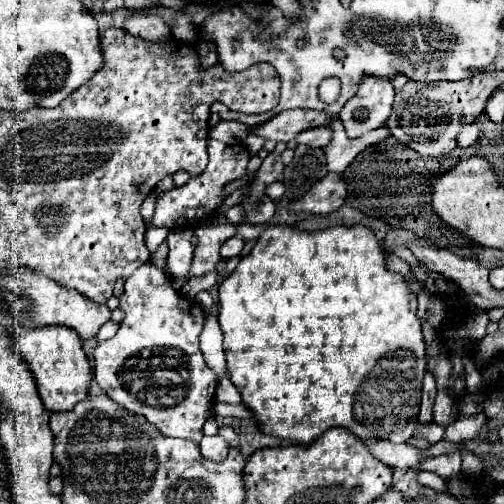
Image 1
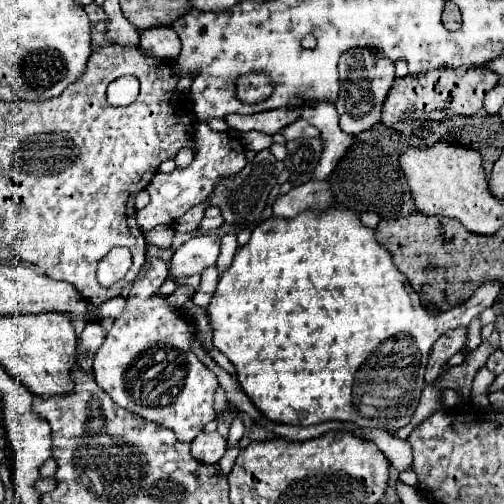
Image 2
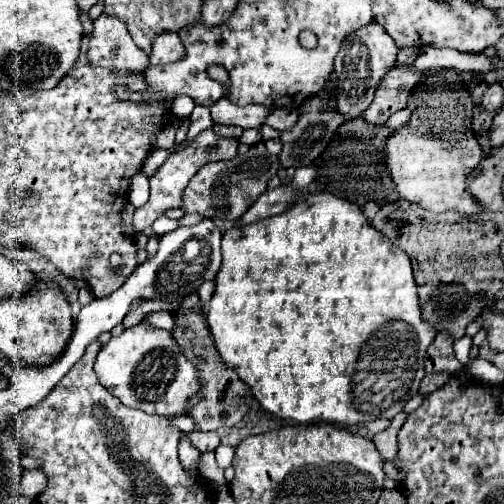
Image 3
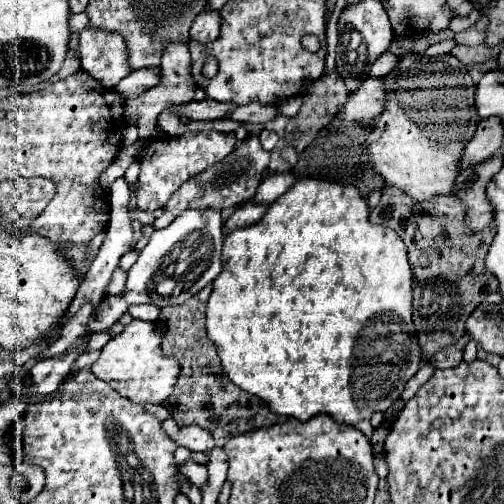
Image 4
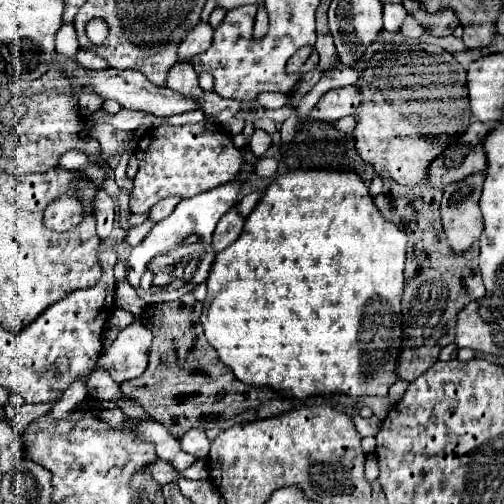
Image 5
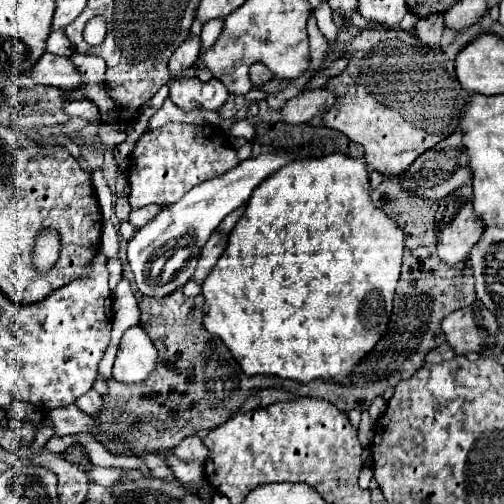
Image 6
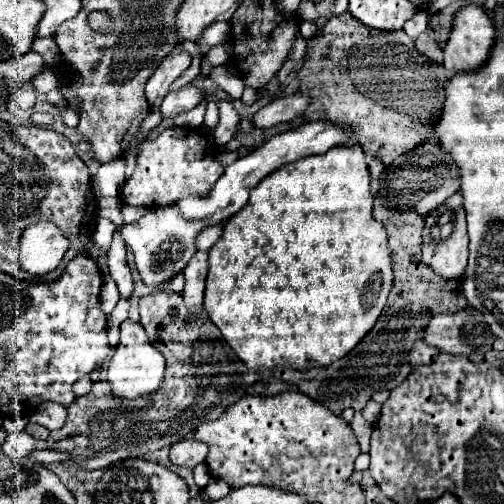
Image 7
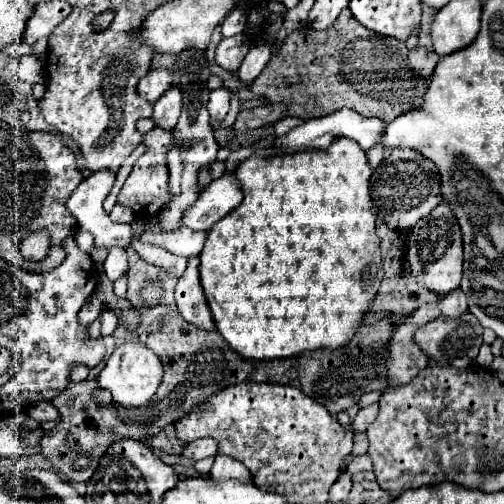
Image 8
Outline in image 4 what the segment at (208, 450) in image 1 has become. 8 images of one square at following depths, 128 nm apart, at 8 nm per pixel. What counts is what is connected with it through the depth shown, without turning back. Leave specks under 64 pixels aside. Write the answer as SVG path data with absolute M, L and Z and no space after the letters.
M172 418L162 422L162 428L166 430L166 434L178 444L184 446L192 452L210 452L216 444L214 438L208 430L204 428L196 428L196 426L178 426Z

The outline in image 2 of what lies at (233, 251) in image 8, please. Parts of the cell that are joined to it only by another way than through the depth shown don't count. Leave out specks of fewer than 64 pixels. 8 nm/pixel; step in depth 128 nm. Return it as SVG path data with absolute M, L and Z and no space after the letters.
M330 208L326 212L314 212L314 210L302 212L290 220L288 218L264 220L252 232L252 240L244 248L238 248L232 266L222 274L222 280L218 282L214 298L208 306L208 316L210 316L212 328L214 328L214 346L236 366L236 378L238 378L244 394L272 422L312 426L312 424L320 424L326 420L340 420L340 422L348 420L348 422L358 424L360 428L380 428L380 430L394 434L396 430L404 428L410 422L410 418L420 402L420 394L424 390L424 372L426 372L426 364L428 364L426 354L430 352L432 344L446 330L458 328L458 326L468 326L472 318L476 318L482 310L486 310L494 302L500 286L502 286L500 280L490 280L488 284L480 286L464 304L444 312L442 316L430 316L422 308L420 296L410 288L408 278L394 266L392 256L376 242L374 230L366 228L354 212Z

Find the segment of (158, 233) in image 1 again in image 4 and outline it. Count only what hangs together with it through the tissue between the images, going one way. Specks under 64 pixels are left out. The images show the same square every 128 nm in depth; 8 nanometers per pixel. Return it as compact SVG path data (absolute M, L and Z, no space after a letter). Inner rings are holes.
M132 320L126 330L114 336L104 348L100 358L92 364L92 372L112 384L112 388L136 404L164 404L172 394L180 376L180 362L174 356L160 352L160 332L152 322ZM186 460L182 466L180 466L180 474L188 480L188 482L192 482L194 486L204 486L206 484L206 478L208 478L208 470L206 470L206 466L202 466L202 464L198 464L198 462L194 462L194 460Z

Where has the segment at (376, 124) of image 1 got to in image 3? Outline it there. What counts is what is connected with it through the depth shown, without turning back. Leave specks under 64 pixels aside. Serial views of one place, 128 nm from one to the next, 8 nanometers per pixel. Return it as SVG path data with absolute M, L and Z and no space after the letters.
M368 24L366 28L360 28L358 32L350 34L344 40L344 44L334 60L334 74L338 80L336 104L338 104L340 114L346 120L360 118L366 112L366 108L372 104L372 96L374 96L380 80L386 76L388 70L392 70L396 66L396 54L398 54L398 48L396 48L394 40L378 24Z

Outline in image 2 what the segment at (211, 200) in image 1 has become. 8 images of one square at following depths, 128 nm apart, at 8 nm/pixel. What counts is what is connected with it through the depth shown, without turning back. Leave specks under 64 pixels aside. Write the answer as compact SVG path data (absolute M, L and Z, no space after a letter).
M198 124L194 142L196 142L198 150L196 150L194 162L188 168L174 170L172 174L158 172L154 176L154 180L150 182L150 186L146 188L150 194L150 204L136 212L136 220L138 220L138 226L142 228L142 232L148 232L160 224L174 224L186 210L204 202L212 194L218 180L230 178L246 166L244 144L226 132L212 132L208 128L208 124Z

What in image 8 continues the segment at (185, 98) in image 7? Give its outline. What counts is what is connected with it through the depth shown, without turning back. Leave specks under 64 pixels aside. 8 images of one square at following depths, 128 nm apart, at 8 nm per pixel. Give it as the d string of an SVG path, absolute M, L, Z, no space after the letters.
M172 86L156 104L154 104L154 124L164 128L164 130L172 130L176 126L176 120L180 118L180 108L182 108L182 96L180 96L180 88Z

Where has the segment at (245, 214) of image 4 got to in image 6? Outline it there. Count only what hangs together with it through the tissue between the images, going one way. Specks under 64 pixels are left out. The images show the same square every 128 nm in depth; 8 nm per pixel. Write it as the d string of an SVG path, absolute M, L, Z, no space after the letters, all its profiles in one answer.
M212 232L210 240L206 242L206 246L202 248L202 254L200 254L200 260L198 260L198 268L196 268L196 274L194 274L194 280L198 284L204 282L204 278L208 276L208 272L212 270L212 266L216 264L216 260L222 256L224 248L226 248L226 242L228 242L228 234L222 234L222 232Z

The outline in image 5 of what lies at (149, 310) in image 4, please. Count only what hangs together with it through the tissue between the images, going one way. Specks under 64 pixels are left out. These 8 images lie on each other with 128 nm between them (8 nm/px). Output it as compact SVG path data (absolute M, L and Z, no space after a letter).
M122 280L122 282L116 284L114 298L116 298L116 306L118 306L118 308L132 312L136 318L144 314L144 308L148 308L148 304L146 304L142 298L136 296L134 288L132 288L126 280Z

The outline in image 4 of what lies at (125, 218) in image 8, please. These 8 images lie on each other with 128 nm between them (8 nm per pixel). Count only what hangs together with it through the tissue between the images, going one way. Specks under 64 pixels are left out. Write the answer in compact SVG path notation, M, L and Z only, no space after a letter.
M250 134L230 156L226 156L220 164L214 164L212 168L206 168L204 172L200 172L200 176L184 182L168 200L168 204L164 206L166 212L172 214L180 214L188 208L200 210L200 208L212 208L212 210L224 210L224 208L232 208L238 204L244 204L248 200L254 198L258 184L262 182L262 174L270 164L270 152L266 152L260 146L260 140L256 134Z

